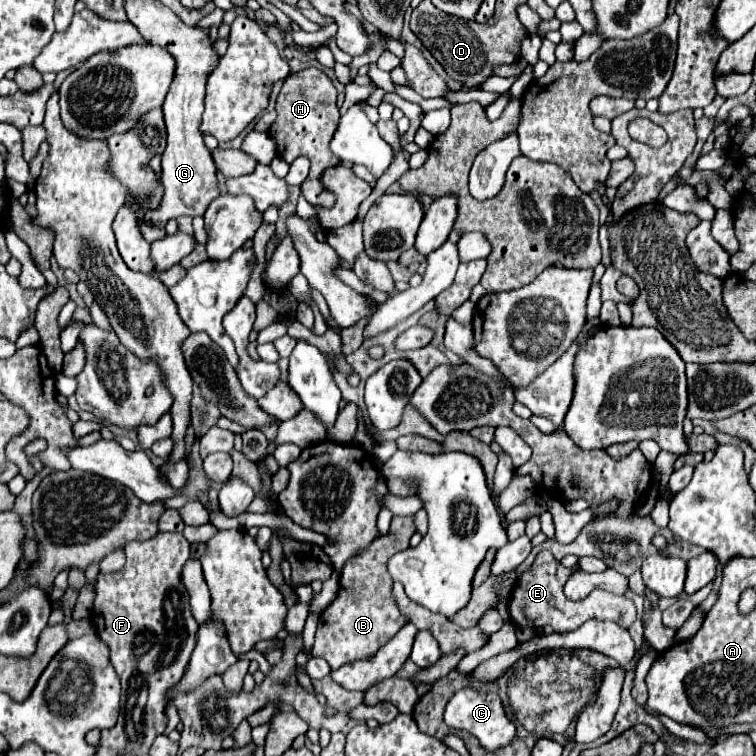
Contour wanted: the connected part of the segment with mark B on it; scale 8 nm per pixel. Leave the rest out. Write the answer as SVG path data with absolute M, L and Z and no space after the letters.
M393 517L387 535L377 537L361 555L349 559L341 573L341 587L335 601L321 613L315 643L311 647L313 657L323 657L337 669L349 661L365 659L377 653L387 641L391 641L397 631L407 623L399 613L391 595L391 577L387 573L387 561L393 553L409 547L409 539L415 533L413 517Z

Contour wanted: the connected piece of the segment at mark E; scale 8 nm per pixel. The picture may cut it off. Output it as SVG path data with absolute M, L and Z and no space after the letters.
M541 551L537 555L533 567L517 579L511 599L513 599L513 605L517 605L523 611L529 625L533 625L537 629L551 627L557 633L575 631L589 619L613 621L613 623L619 623L621 627L627 627L627 629L631 627L631 623L637 617L637 609L631 599L627 599L623 595L613 595L607 591L595 591L589 597L585 597L583 601L571 601L563 595L563 583L569 573L571 573L571 569L565 569L559 561L555 561L549 551Z

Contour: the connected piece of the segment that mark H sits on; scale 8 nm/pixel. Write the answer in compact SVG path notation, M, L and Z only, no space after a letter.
M311 66L307 69L289 75L283 82L275 109L277 109L277 119L269 129L269 135L277 143L277 153L283 157L287 163L297 159L299 155L309 157L311 161L311 173L303 181L301 189L305 191L305 199L311 205L321 205L321 207L331 207L333 205L333 195L325 193L319 185L319 177L327 167L333 167L339 163L339 159L329 151L329 141L337 129L339 123L339 109L335 105L337 101L337 91L331 79L320 69Z

